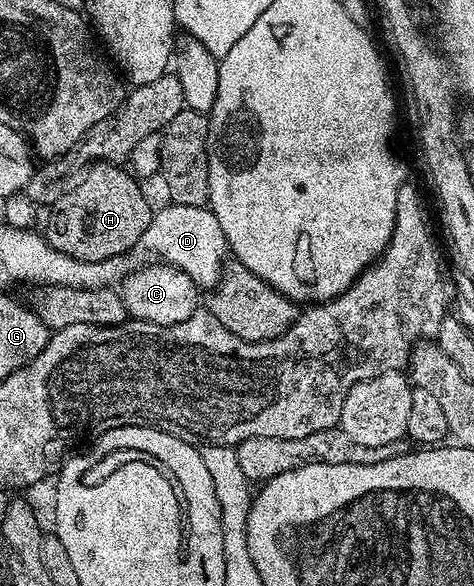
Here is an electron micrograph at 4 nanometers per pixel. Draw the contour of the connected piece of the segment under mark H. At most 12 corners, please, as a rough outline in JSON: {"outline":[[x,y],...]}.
{"outline":[[86,167],[47,242],[86,262],[132,250],[153,206],[135,175]]}

